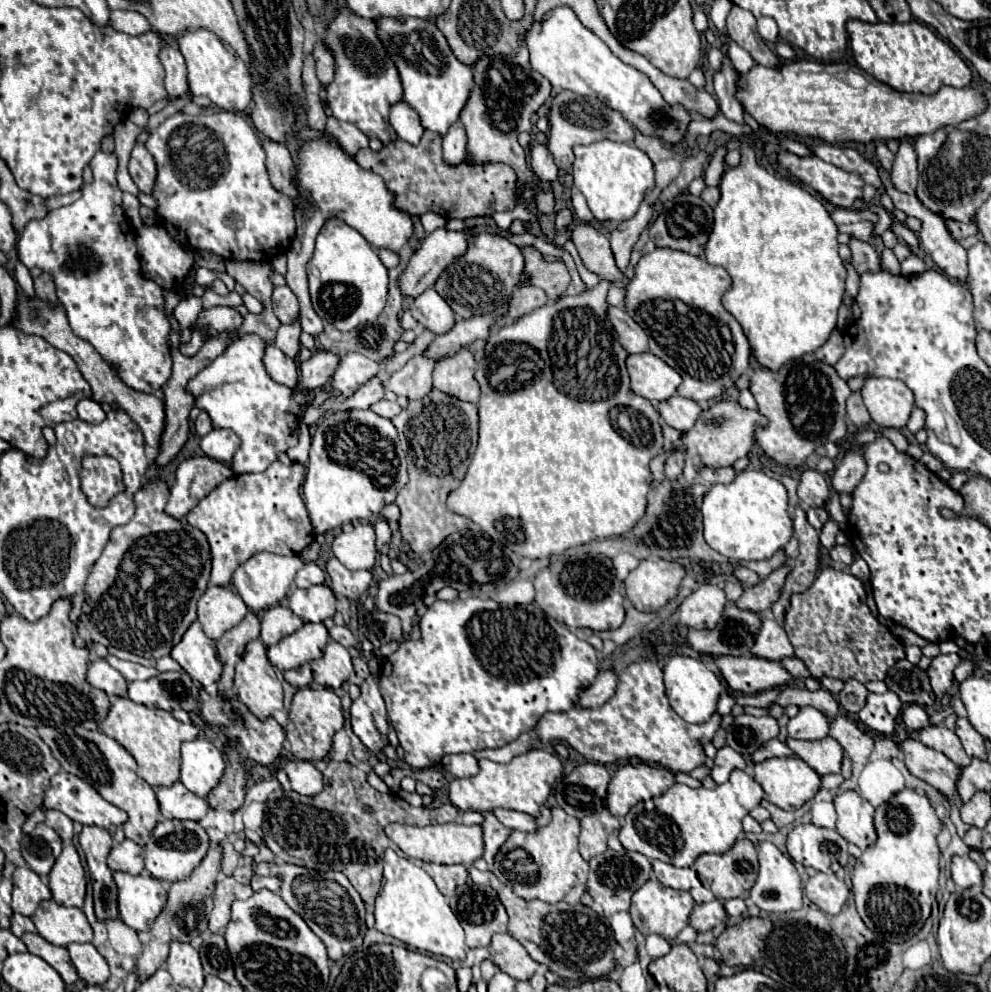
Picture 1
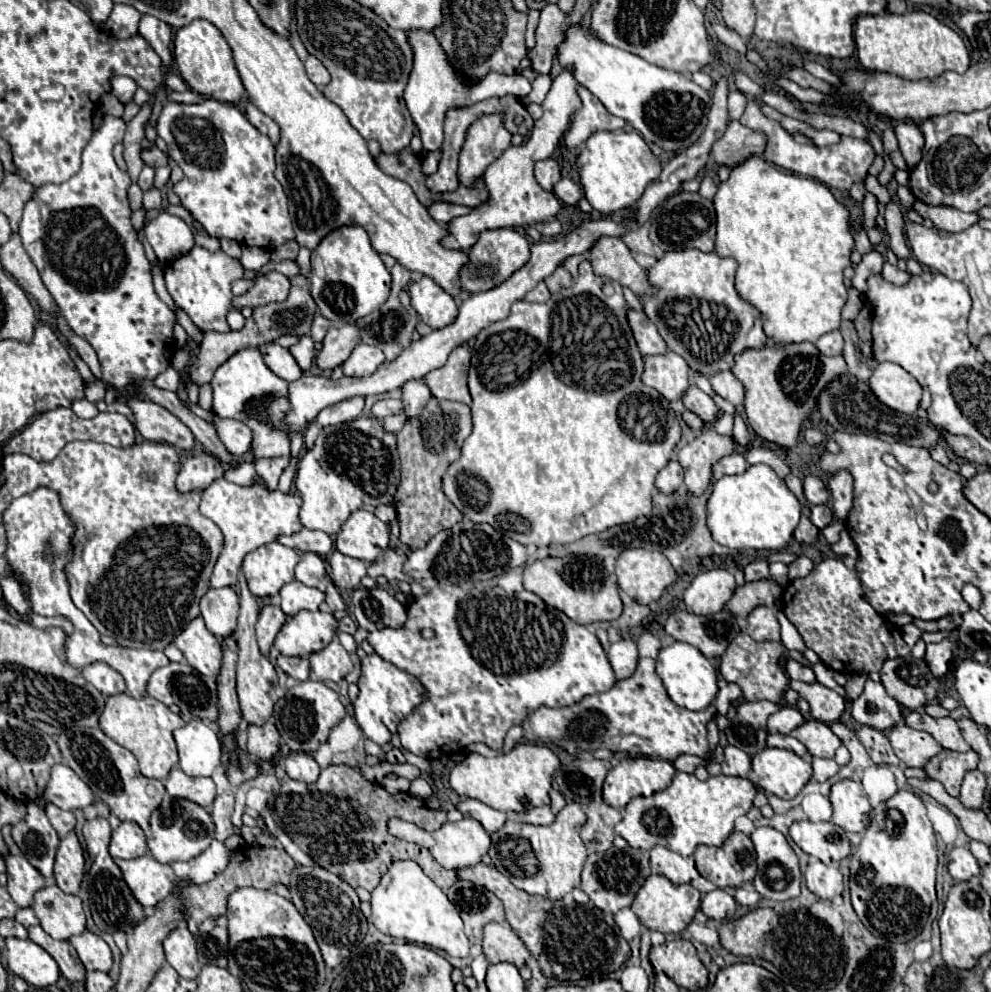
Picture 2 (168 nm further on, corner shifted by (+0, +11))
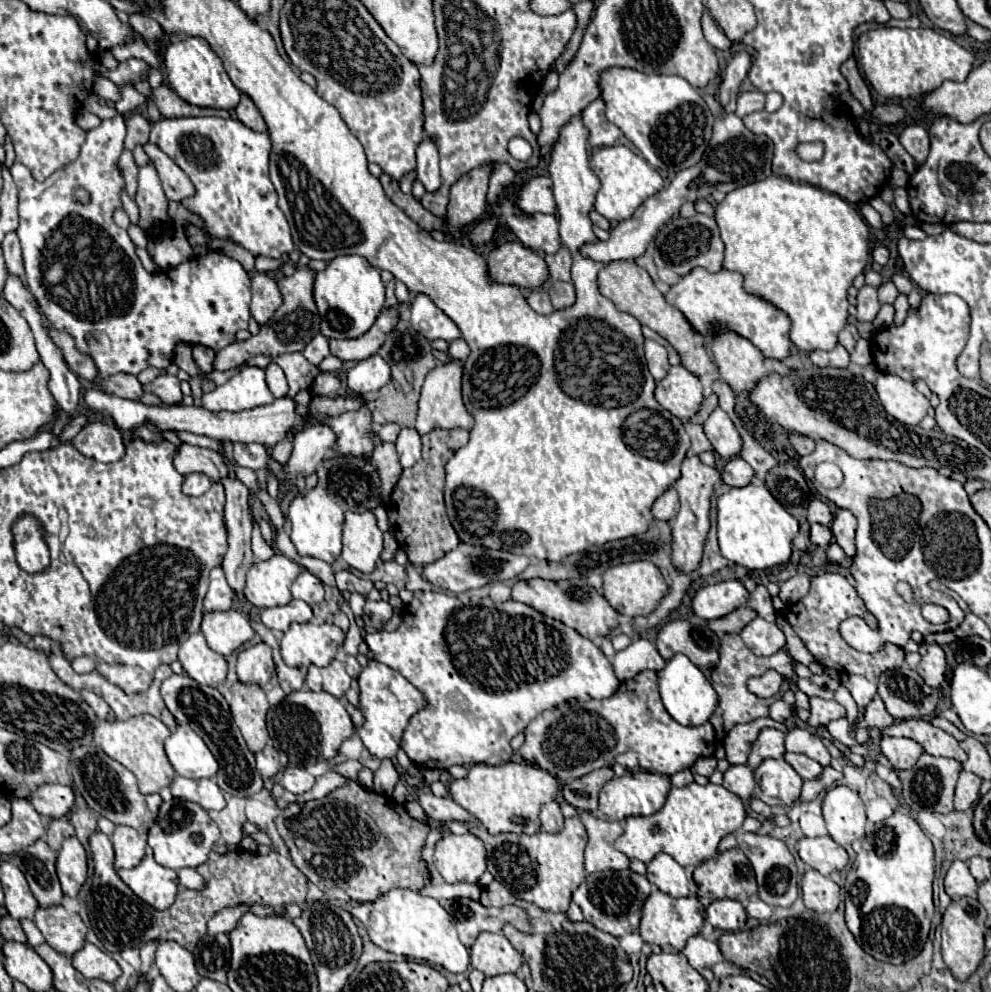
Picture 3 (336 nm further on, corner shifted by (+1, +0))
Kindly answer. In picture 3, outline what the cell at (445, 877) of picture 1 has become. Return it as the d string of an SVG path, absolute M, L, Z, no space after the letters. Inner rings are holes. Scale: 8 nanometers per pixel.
M348 780L344 786L332 790L322 800L312 800L304 806L290 804L286 810L280 812L276 826L282 840L290 848L290 856L298 870L324 892L328 892L330 888L340 888L348 894L350 900L362 904L372 902L394 888L420 890L426 884L422 872L422 846L430 832L430 826L410 818L402 804L392 804L392 798L366 790L356 780Z

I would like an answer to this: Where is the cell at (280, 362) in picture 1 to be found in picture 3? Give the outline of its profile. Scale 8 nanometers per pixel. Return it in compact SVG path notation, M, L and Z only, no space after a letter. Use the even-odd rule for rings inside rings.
M270 362L270 364L266 366L266 384L268 384L270 392L272 392L276 398L282 398L282 396L288 392L288 384L286 384L284 370L282 370L276 362Z

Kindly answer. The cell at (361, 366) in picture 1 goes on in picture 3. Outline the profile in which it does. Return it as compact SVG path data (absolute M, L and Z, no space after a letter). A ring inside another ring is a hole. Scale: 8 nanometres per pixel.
M380 354L360 360L354 368L348 370L348 388L354 394L376 392L388 382L390 382L390 366Z

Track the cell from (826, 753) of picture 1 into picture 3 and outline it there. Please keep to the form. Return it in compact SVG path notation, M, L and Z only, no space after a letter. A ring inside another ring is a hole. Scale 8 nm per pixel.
M790 730L786 736L786 752L794 752L794 754L804 754L816 762L820 762L822 766L830 764L830 754L824 748L824 744L820 742L820 736L808 732L808 730Z

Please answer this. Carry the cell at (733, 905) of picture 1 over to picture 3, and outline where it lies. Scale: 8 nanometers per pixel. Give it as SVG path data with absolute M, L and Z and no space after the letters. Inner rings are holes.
M758 896L750 898L750 902L746 904L746 912L758 920L770 920L772 916L772 906L768 906L764 900L760 900Z

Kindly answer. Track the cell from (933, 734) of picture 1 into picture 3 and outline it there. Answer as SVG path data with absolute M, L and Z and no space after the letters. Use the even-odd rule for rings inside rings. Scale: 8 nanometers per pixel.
M900 720L894 722L888 728L872 728L870 730L870 740L876 742L882 736L904 736L904 738L912 738L914 742L918 742L922 746L922 750L930 756L944 756L944 758L952 758L958 762L966 762L968 756L966 752L960 748L958 740L950 734L946 734L944 730L932 726L928 720Z

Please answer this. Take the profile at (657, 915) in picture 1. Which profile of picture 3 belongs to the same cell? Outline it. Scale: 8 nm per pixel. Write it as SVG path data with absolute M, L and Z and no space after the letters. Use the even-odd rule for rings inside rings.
M654 890L642 910L642 922L640 922L640 936L648 944L658 944L658 946L672 946L674 950L682 950L686 946L686 940L690 936L700 934L702 924L704 924L706 910L698 902L698 898L672 898L666 896L660 890Z

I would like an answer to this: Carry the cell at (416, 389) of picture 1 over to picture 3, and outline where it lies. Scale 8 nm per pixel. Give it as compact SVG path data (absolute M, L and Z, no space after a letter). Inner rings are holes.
M402 428L396 442L396 452L402 468L414 466L420 460L420 450L422 450L422 444L420 444L418 432L414 432L414 428Z

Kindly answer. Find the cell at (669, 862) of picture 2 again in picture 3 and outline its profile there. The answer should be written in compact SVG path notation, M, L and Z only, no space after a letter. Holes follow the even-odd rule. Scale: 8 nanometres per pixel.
M660 852L650 864L648 864L648 872L646 878L660 888L664 894L674 896L674 898L682 898L688 896L688 878L684 874L684 868L668 854Z

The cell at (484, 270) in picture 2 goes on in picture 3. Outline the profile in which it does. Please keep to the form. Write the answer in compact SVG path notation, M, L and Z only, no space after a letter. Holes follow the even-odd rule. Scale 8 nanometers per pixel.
M520 242L496 246L488 256L488 270L494 282L528 290L542 286L550 276L544 258Z

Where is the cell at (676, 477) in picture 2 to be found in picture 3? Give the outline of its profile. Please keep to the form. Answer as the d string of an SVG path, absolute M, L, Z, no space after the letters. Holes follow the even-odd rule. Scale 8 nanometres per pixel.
M668 488L654 504L652 504L652 514L656 520L664 520L670 522L674 520L674 516L678 514L680 502L678 502L678 492L674 492L674 488Z

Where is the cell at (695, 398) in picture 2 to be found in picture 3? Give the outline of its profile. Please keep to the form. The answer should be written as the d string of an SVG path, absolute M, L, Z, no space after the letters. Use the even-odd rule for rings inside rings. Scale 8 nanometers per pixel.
M716 408L710 418L704 422L704 432L708 434L710 444L722 458L738 456L742 450L742 436L738 434L734 422L728 418L728 414L720 408Z

